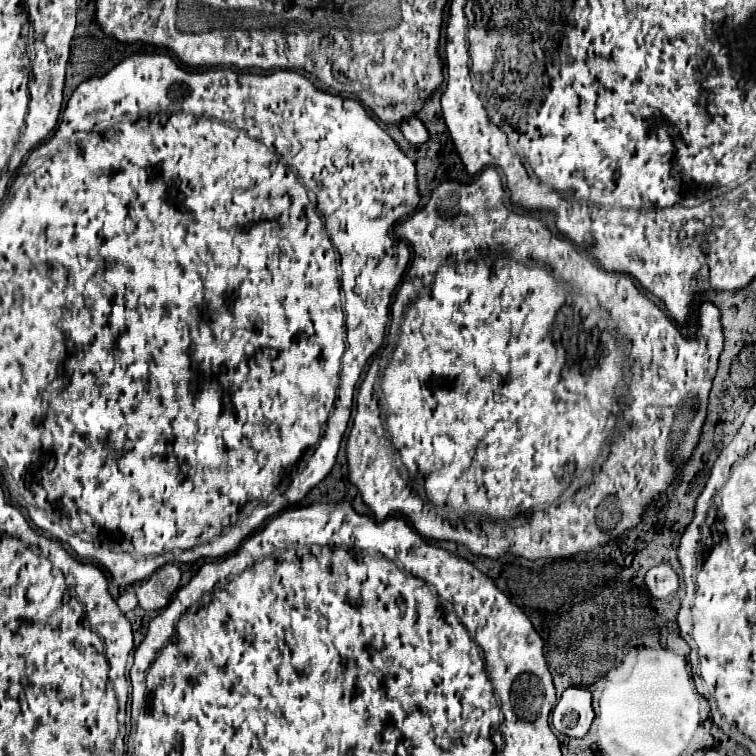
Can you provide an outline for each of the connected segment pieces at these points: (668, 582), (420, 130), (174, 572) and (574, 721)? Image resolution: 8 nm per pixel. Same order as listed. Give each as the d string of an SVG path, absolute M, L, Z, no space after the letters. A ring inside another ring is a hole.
M660 564L660 566L654 566L646 572L644 584L648 588L648 594L654 600L662 600L662 598L668 598L672 592L676 592L678 576L668 564Z
M410 116L410 120L406 120L406 122L400 124L400 128L402 128L404 138L406 138L408 142L412 142L412 144L426 144L428 138L430 138L428 128L426 128L424 122L422 122L420 118L416 118L416 116Z
M166 564L160 570L156 570L148 582L144 582L138 590L138 604L144 610L162 610L168 606L172 596L176 594L180 582L180 570L176 564Z
M566 688L552 710L554 728L572 738L584 738L584 734L590 730L592 718L592 694L586 688Z

